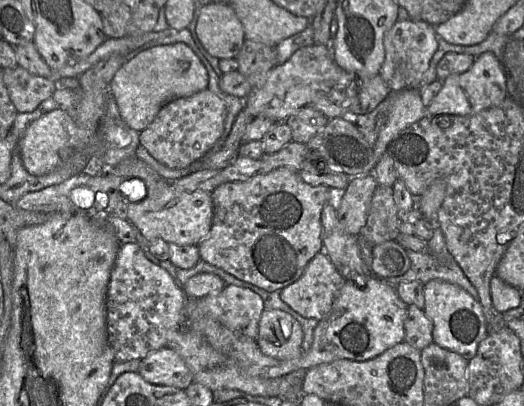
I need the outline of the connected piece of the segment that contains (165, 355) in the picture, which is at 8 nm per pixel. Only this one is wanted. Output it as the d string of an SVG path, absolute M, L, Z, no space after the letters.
M164 347L141 360L138 373L148 383L185 390L194 377L183 358L173 349Z

